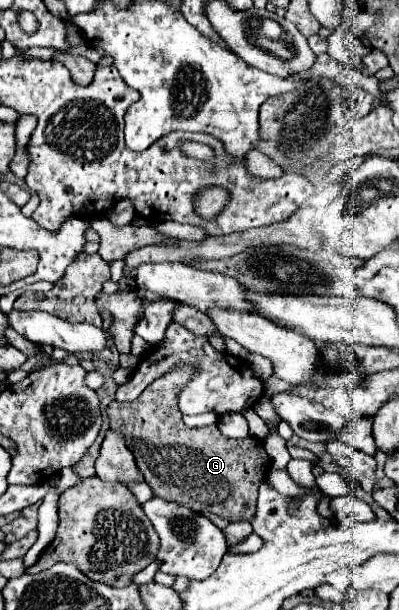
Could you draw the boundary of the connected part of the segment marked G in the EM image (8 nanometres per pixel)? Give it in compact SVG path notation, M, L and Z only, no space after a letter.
M179 366L155 380L137 400L113 400L107 406L111 430L123 434L137 468L143 472L155 496L187 506L193 512L217 514L229 522L249 520L255 514L259 486L271 470L271 458L259 438L231 440L215 424L205 428L189 428L183 424L177 408L177 386L185 384L191 376L193 368Z

